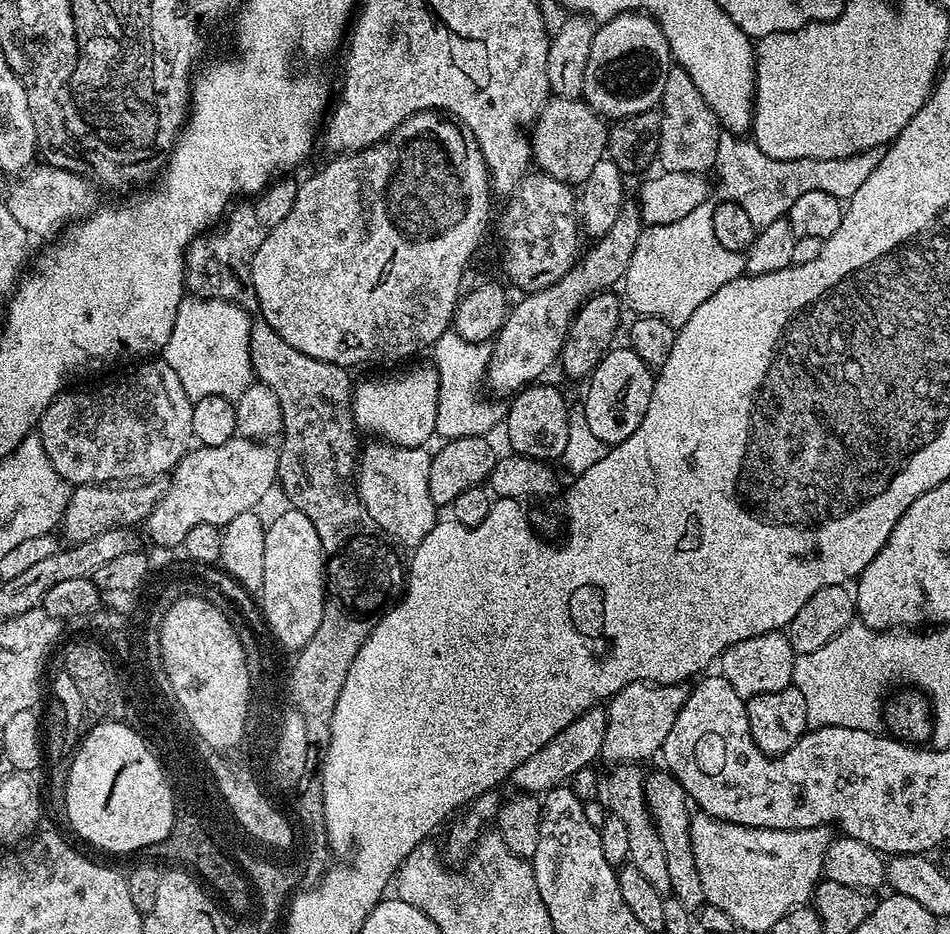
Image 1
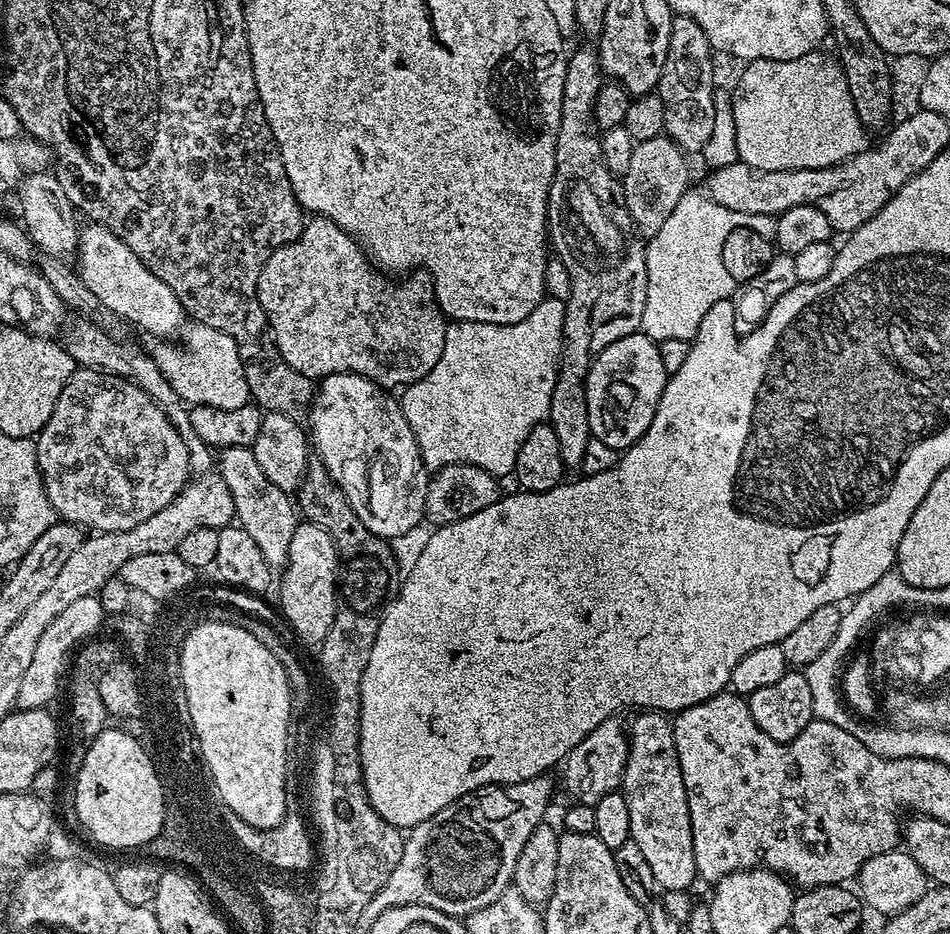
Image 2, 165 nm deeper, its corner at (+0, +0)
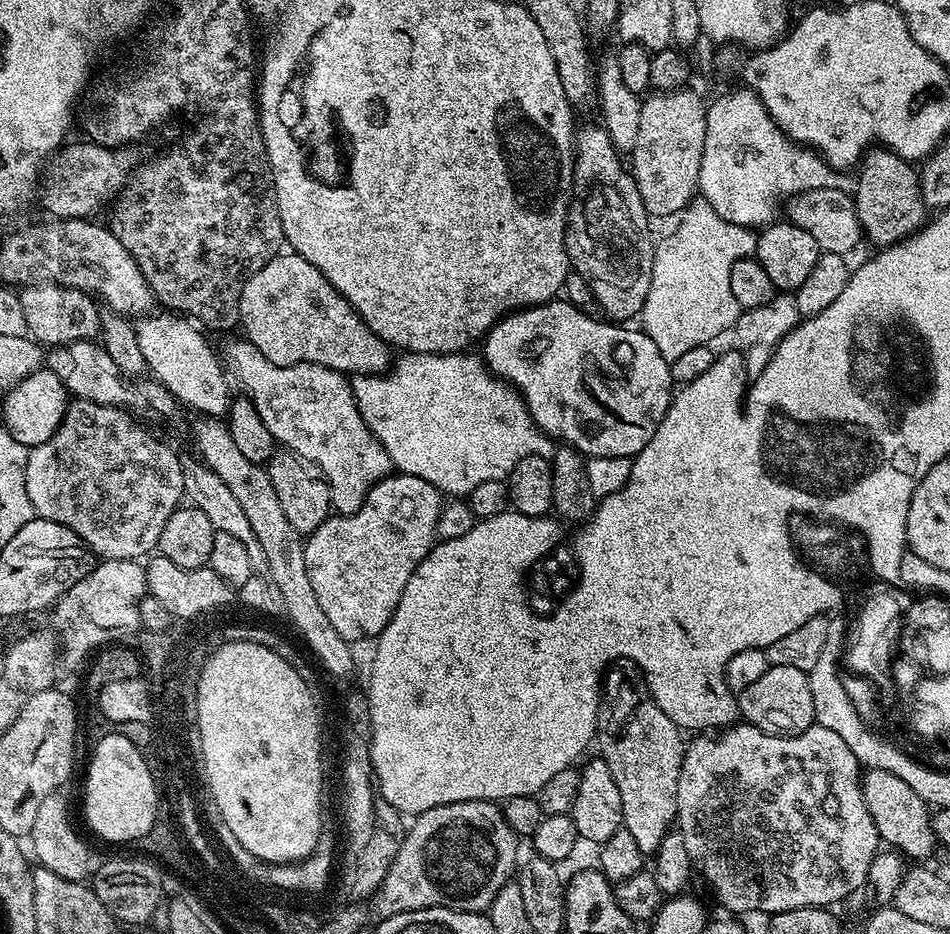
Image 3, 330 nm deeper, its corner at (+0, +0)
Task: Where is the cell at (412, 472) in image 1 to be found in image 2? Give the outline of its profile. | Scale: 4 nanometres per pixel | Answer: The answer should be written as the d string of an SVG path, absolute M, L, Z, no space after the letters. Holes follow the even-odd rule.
M335 372L319 381L307 416L312 423L310 440L315 455L316 452L320 455L317 456L319 463L323 464L342 494L346 494L346 502L350 502L354 514L364 523L366 530L370 530L373 536L383 536L392 542L395 536L404 536L422 524L430 472L420 457L418 444L410 424L406 422L406 414L402 414L400 409L400 401L391 391L365 376Z

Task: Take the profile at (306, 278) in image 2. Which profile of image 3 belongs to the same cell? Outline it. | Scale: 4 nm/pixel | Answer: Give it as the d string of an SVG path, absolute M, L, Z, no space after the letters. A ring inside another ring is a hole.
M291 250L266 262L242 286L238 324L246 339L278 366L317 364L335 372L374 376L387 372L394 360L393 349L369 330L350 302L306 258Z

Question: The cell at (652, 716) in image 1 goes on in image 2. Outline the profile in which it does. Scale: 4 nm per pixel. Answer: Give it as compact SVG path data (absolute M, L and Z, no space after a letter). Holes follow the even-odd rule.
M613 718L594 726L578 746L570 750L568 759L563 761L564 788L568 791L568 800L578 804L595 806L606 794L617 791L624 782L624 770L628 757L628 738L625 725Z

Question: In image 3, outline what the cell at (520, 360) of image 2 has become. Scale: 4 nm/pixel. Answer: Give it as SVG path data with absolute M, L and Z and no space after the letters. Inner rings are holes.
M468 350L451 352L450 354L442 354L441 356L438 354L410 352L401 355L401 360L399 357L389 367L388 371L383 374L374 376L357 375L351 381L352 393L356 399L358 410L366 422L366 426L374 434L374 438L378 438L378 442L382 442L386 454L390 454L393 469L405 476L422 478L426 482L430 482L430 486L434 486L441 494L447 494L452 498L467 497L470 492L475 490L476 486L481 486L482 482L494 482L495 480L507 481L508 475L512 473L514 466L518 466L518 462L522 462L522 458L526 458L527 456L548 456L554 448L553 441L545 436L540 431L540 427L532 421L532 415L528 412L526 402L521 398L519 392L511 384L501 380L499 376L492 375L488 371L488 366L484 363L483 359L479 355L471 356L472 354Z

